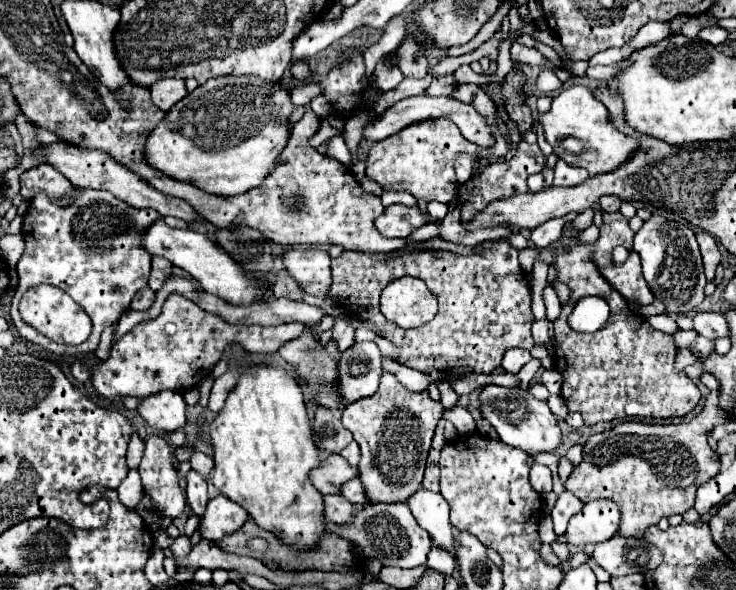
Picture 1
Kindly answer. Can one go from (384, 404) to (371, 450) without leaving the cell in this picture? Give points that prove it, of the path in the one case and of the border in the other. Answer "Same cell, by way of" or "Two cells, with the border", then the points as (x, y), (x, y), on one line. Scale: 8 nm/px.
Same cell, by way of (368, 421)

